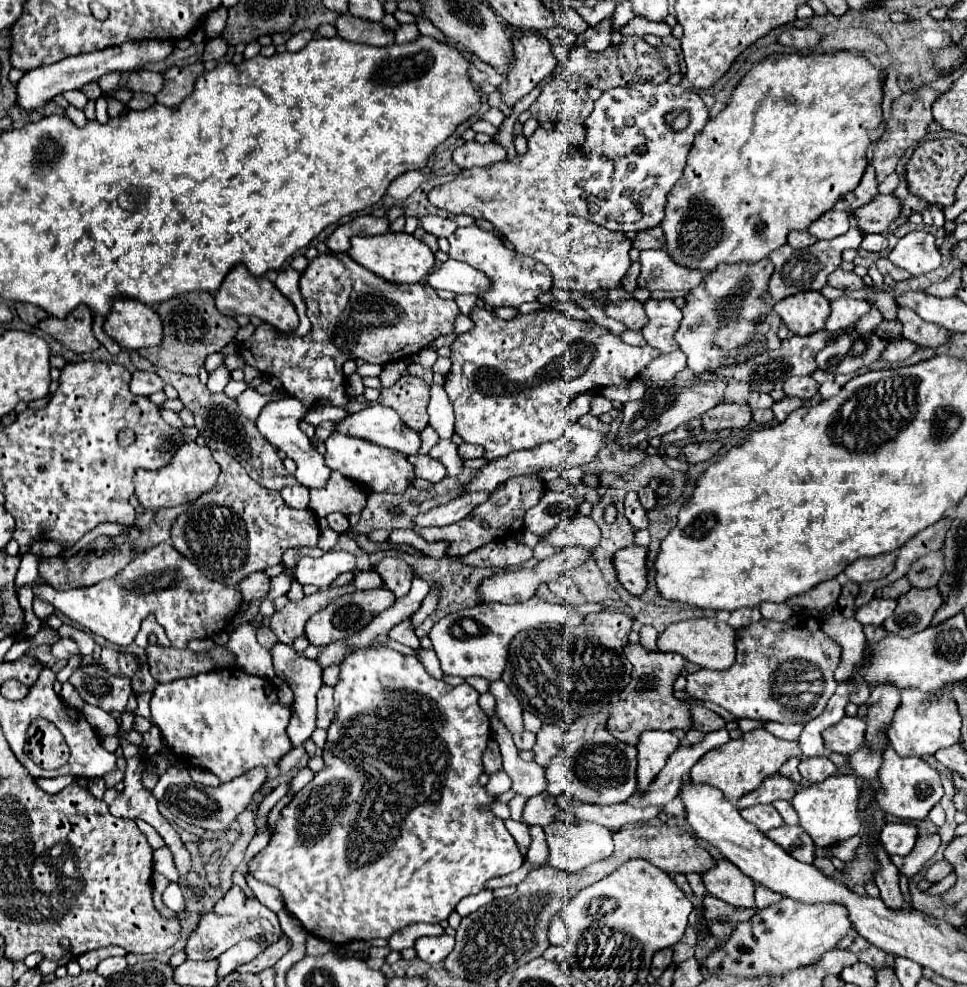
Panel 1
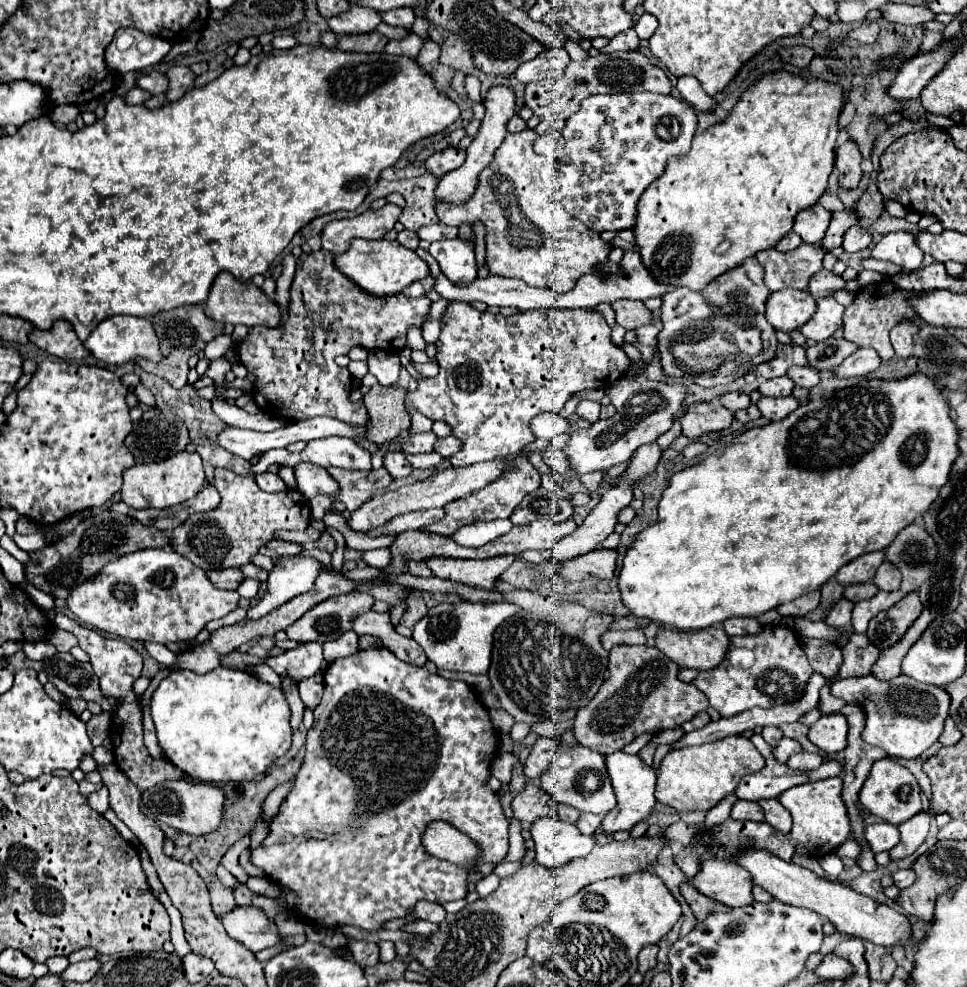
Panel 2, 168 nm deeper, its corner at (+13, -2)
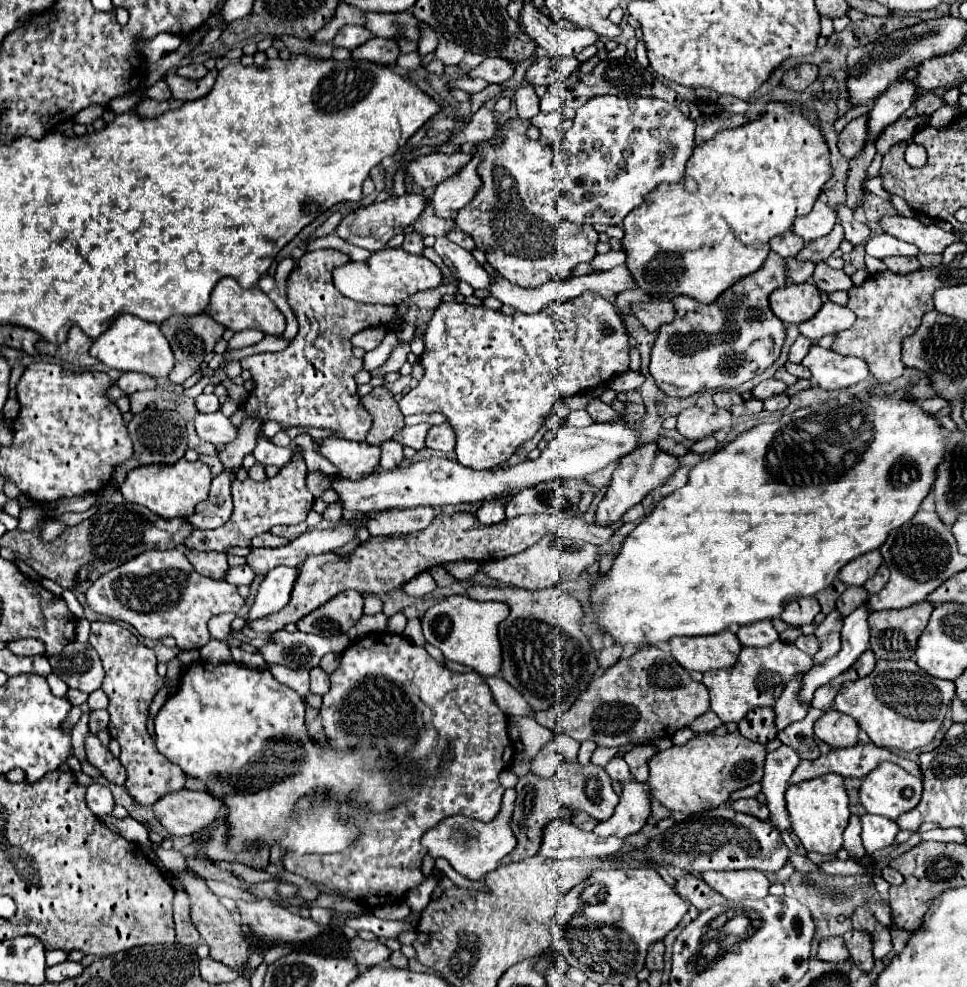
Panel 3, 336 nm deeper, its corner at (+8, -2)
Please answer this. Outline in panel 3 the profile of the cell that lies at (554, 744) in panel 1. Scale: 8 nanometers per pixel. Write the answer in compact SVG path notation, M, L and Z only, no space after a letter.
M554 738L548 742L531 762L531 772L541 778L551 778L561 762L566 762L558 750L559 743Z

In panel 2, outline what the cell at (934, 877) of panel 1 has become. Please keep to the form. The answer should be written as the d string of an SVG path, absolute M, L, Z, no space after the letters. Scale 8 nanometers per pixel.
M898 870L892 874L892 880L894 880L894 886L906 888L906 886L912 886L912 882L916 880L916 874L912 870Z

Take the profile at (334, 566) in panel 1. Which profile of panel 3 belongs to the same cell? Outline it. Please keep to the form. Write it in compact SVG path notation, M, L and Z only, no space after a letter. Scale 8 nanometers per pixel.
M291 566L273 568L259 586L255 604L249 610L249 620L257 620L285 608L297 578L299 578L299 568L291 568Z

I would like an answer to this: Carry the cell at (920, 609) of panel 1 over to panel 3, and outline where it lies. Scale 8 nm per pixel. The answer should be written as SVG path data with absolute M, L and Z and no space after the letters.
M919 602L905 610L879 610L877 614L869 614L869 632L871 632L871 648L877 658L893 658L893 660L905 660L913 658L913 650L917 646L917 638L927 626L927 620L933 612L931 602Z

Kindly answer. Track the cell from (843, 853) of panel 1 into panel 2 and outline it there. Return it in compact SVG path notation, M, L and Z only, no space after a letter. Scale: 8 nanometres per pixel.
M844 842L844 844L840 844L838 848L836 848L836 854L842 858L842 856L848 856L848 858L852 858L852 860L856 860L858 856L860 856L860 844L858 842Z

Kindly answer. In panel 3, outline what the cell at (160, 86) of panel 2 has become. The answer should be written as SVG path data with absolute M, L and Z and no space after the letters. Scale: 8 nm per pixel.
M209 70L205 78L201 78L199 82L197 80L189 80L189 78L181 78L177 74L165 74L165 82L173 94L173 98L179 98L179 100L197 100L201 96L205 96L213 84L215 84L215 78L217 78L217 70Z

